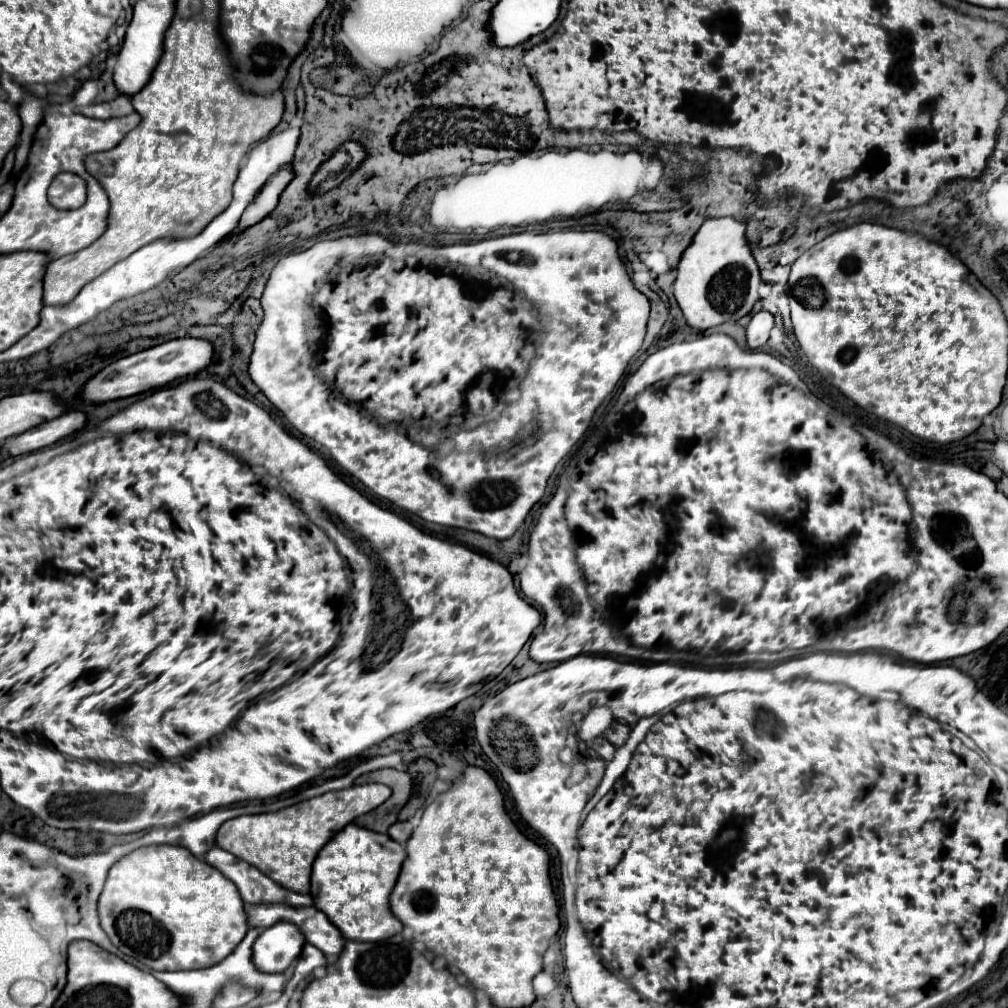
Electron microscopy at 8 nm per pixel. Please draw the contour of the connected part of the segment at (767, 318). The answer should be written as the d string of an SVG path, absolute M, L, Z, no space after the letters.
M757 312L757 314L753 314L751 322L745 328L747 346L753 348L753 350L761 348L769 340L771 328L773 328L773 314L769 314L769 312Z

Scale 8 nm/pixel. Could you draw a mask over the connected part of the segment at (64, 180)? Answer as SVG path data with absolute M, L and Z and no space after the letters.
M57 174L49 188L49 202L57 210L75 210L85 202L85 180L77 174Z

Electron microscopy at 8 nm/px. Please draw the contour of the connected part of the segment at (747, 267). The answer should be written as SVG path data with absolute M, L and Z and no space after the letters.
M731 216L705 220L701 224L701 228L697 230L697 234L693 236L691 244L681 254L681 260L675 268L675 272L677 272L677 278L673 282L673 296L691 328L707 330L707 328L719 326L723 322L737 322L739 318L747 316L751 312L753 304L759 300L757 288L761 284L761 276L759 276L757 262L749 250L747 238L745 238L745 224Z

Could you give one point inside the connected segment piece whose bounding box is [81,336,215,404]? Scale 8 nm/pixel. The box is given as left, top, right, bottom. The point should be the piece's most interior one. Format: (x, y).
(155, 367)

